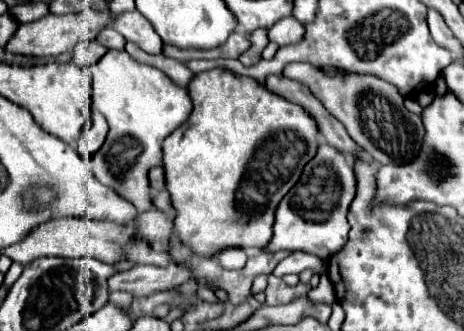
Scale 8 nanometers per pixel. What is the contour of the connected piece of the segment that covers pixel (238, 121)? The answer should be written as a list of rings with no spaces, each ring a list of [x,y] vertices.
[[[208,70],[208,72],[200,72],[192,78],[190,86],[190,98],[194,102],[194,110],[190,114],[190,118],[178,126],[166,140],[164,140],[164,170],[166,170],[166,188],[172,196],[172,206],[176,210],[176,220],[174,220],[174,228],[178,238],[188,244],[196,254],[202,256],[210,256],[214,252],[220,252],[224,248],[230,246],[240,246],[240,248],[264,248],[270,238],[272,238],[272,224],[274,224],[274,212],[276,206],[280,204],[280,200],[284,198],[284,194],[298,182],[304,166],[310,162],[310,158],[316,154],[318,150],[318,126],[316,120],[298,104],[288,102],[286,98],[280,98],[278,94],[272,94],[270,90],[266,90],[266,86],[262,86],[260,82],[256,82],[254,78],[248,76],[236,76],[230,70]]]

